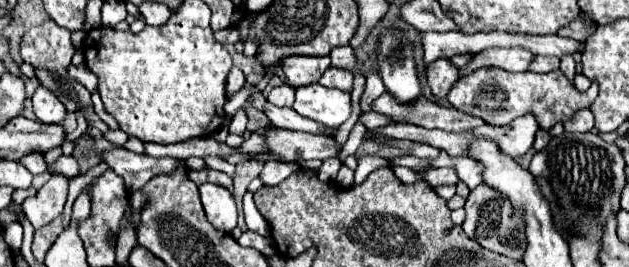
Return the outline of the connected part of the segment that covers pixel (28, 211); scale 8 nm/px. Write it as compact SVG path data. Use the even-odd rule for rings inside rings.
M51 174L51 180L31 198L27 198L21 208L35 228L45 226L55 216L63 212L69 190L69 178L63 174Z

